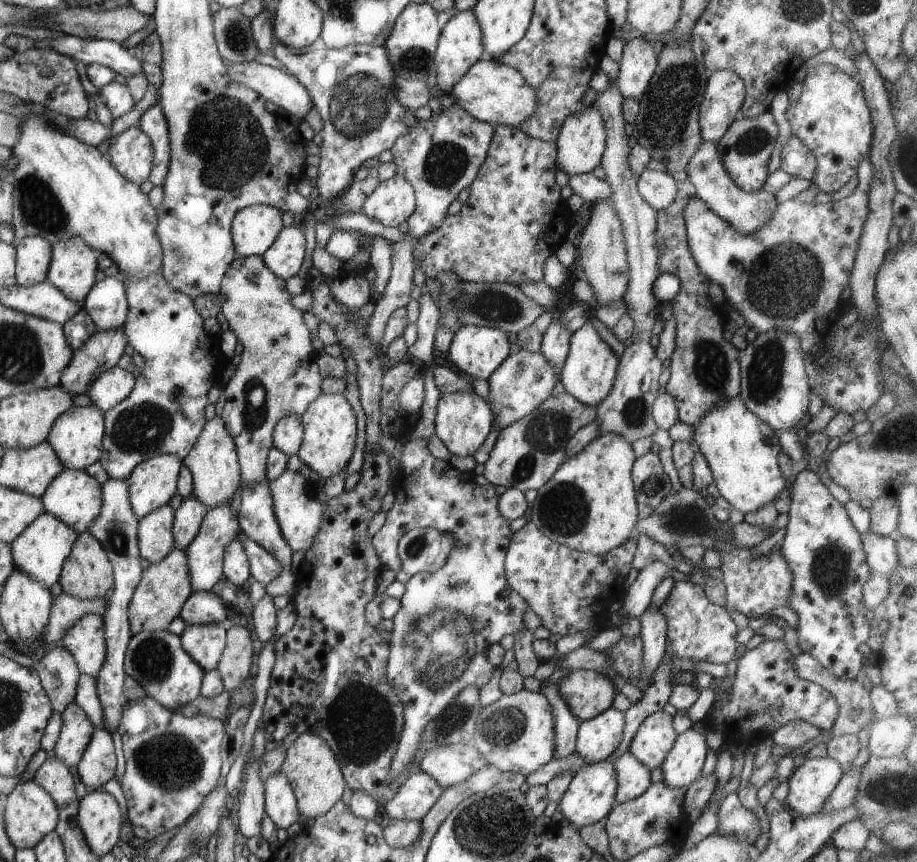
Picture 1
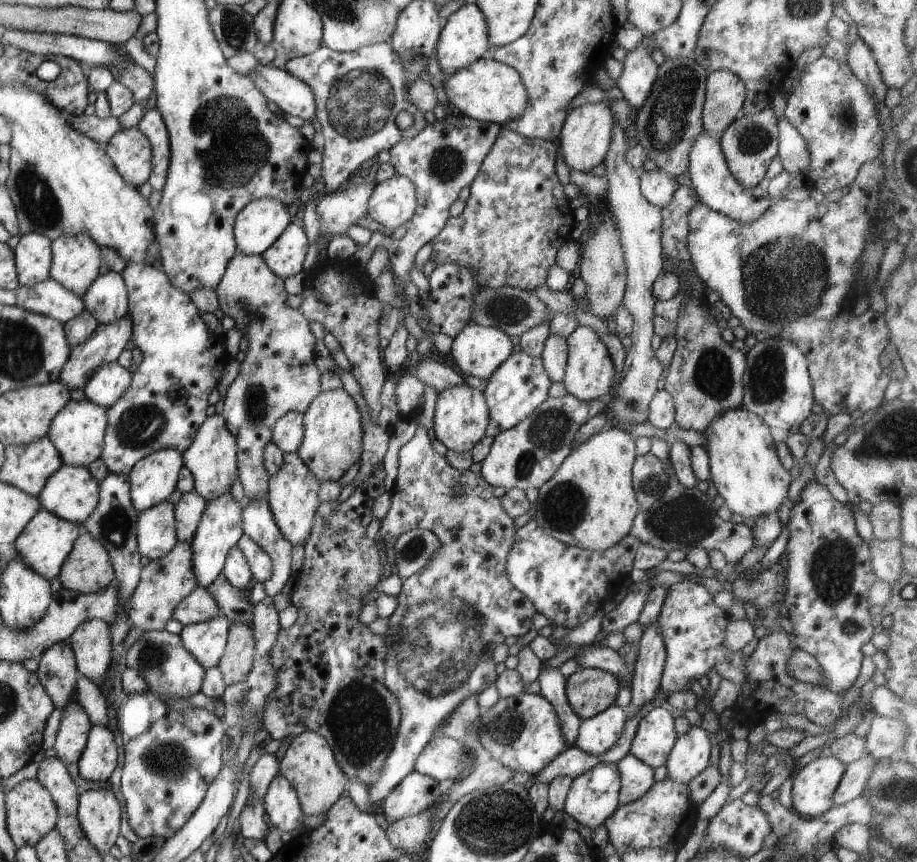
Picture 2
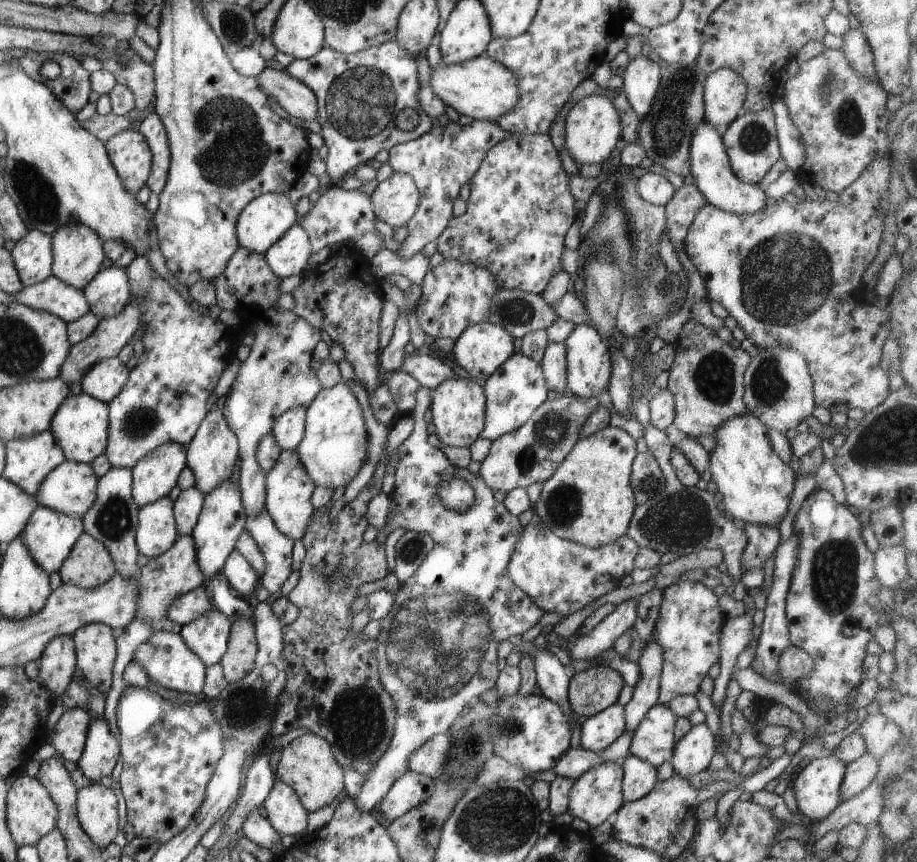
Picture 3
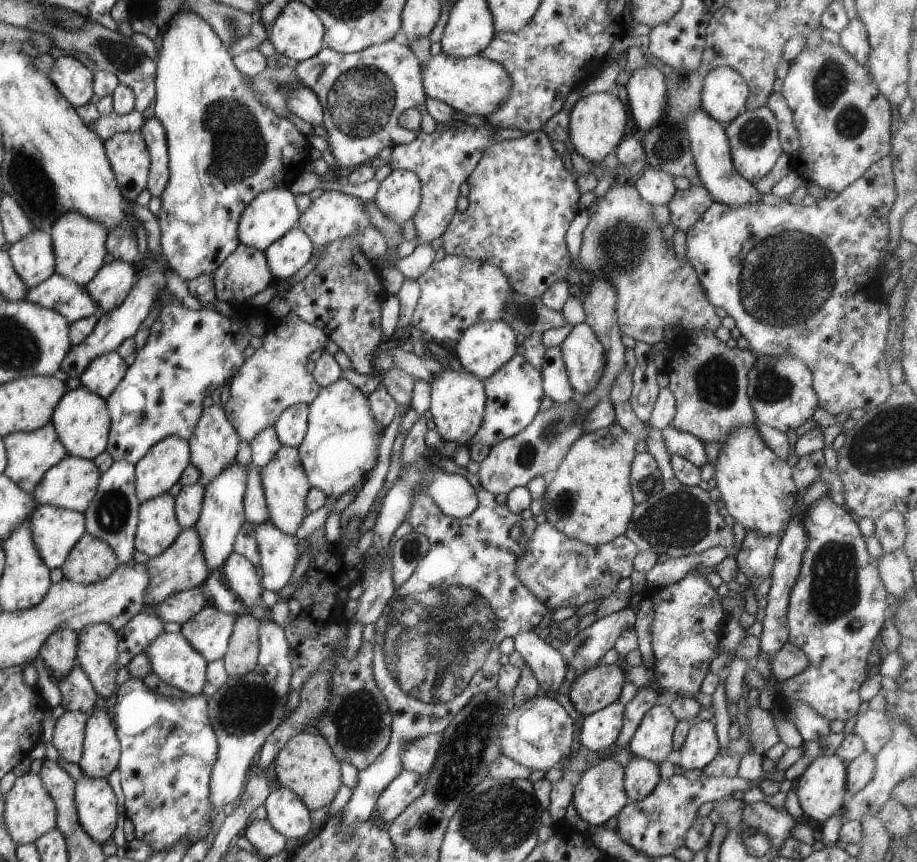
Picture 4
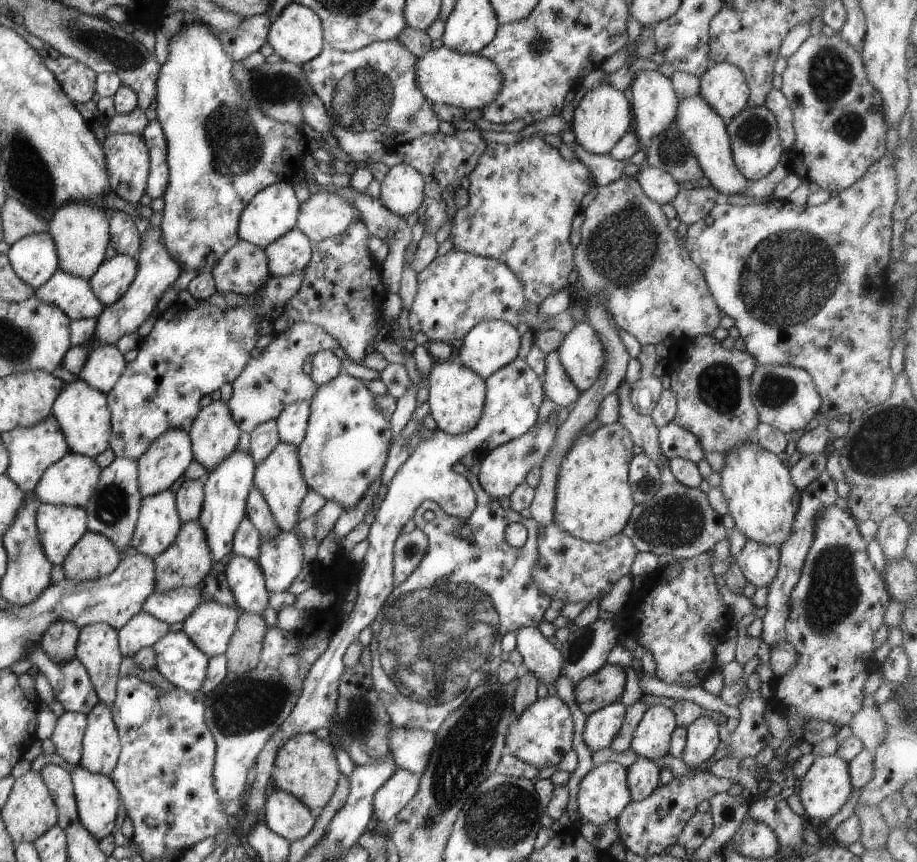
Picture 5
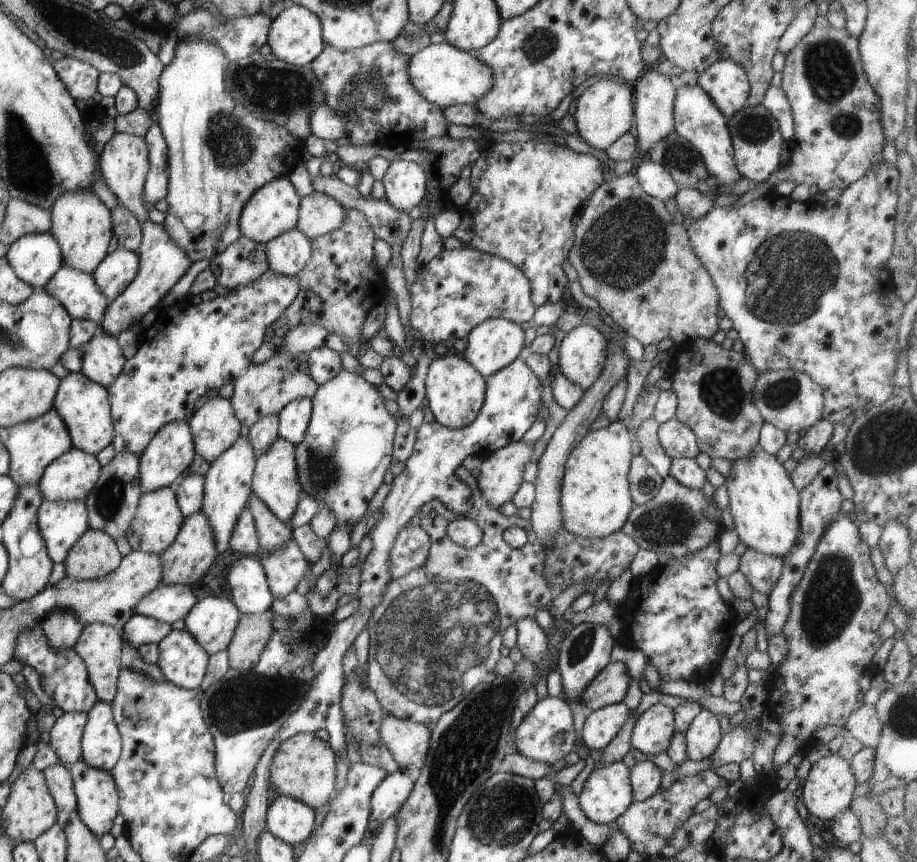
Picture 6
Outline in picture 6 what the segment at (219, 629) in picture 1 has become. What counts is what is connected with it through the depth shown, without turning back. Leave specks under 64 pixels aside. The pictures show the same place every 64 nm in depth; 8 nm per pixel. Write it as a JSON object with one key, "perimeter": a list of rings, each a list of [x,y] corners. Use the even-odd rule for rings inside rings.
{"perimeter":[[[206,597],[184,617],[184,629],[208,656],[215,655],[226,651],[240,616],[231,600]]]}

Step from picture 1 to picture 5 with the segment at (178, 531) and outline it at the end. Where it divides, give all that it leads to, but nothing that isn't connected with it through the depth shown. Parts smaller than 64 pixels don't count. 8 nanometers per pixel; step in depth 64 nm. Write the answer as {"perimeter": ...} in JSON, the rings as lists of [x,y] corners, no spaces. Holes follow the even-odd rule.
{"perimeter":[[[185,479],[175,493],[175,505],[181,524],[193,522],[201,513],[203,501],[203,479]]]}

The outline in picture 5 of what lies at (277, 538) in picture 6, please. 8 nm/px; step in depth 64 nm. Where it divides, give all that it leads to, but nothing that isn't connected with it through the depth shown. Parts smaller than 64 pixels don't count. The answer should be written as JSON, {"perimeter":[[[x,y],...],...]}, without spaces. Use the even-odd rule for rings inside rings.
{"perimeter":[[[252,486],[246,498],[245,511],[247,518],[251,520],[251,524],[253,524],[257,532],[259,532],[260,538],[269,540],[269,538],[277,536],[279,532],[283,532],[283,530],[275,524],[275,520],[273,520],[271,512],[267,504],[265,504],[265,500],[263,500],[263,496],[257,492],[255,486]]]}

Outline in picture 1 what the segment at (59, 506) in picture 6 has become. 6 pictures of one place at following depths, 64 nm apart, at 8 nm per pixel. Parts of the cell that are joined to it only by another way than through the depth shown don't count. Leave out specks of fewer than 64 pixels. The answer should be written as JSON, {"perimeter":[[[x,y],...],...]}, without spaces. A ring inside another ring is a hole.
{"perimeter":[[[43,511],[29,526],[21,532],[13,543],[10,543],[12,565],[40,585],[49,589],[58,582],[64,560],[69,556],[77,538],[74,528],[68,527],[47,511]]]}

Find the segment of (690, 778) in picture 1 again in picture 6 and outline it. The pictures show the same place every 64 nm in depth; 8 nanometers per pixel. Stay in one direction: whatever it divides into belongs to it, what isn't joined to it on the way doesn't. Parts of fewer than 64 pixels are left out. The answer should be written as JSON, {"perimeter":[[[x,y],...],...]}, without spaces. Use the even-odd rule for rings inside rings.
{"perimeter":[[[701,709],[701,712],[690,722],[684,732],[687,760],[703,760],[711,756],[717,748],[721,736],[719,720],[712,712]]]}

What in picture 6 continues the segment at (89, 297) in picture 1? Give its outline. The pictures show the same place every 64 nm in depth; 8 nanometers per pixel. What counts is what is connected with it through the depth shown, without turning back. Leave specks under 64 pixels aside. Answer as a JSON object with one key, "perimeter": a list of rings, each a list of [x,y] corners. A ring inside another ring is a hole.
{"perimeter":[[[118,246],[103,257],[90,275],[100,293],[111,301],[133,280],[137,269],[137,253]]]}

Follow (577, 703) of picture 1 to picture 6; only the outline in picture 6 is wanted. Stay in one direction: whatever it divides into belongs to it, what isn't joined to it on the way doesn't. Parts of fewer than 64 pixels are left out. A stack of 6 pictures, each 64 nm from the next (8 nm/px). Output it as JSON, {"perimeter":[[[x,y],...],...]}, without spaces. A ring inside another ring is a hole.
{"perimeter":[[[609,662],[583,690],[580,705],[587,712],[598,710],[612,703],[619,703],[628,689],[630,676],[621,662]]]}

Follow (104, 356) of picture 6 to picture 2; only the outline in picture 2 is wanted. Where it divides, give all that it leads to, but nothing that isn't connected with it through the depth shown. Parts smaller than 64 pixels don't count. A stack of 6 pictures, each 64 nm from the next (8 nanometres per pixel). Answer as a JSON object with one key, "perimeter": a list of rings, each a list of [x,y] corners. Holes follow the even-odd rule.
{"perimeter":[[[113,361],[95,369],[82,390],[87,399],[107,410],[127,390],[130,380],[130,372]]]}

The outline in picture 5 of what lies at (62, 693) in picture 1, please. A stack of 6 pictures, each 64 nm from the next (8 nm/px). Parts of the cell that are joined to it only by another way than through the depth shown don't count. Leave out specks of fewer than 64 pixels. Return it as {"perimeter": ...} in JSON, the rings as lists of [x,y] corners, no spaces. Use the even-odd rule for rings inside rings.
{"perimeter":[[[55,620],[41,636],[41,650],[57,664],[67,662],[75,657],[78,634],[79,628],[73,622]]]}

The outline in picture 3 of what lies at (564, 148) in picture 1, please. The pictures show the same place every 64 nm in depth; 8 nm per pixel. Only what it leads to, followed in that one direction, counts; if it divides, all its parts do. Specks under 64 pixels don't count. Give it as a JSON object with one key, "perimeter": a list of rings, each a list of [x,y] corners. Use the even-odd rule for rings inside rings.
{"perimeter":[[[588,95],[571,107],[564,119],[564,148],[576,164],[602,164],[620,143],[619,116],[613,103],[601,95]]]}

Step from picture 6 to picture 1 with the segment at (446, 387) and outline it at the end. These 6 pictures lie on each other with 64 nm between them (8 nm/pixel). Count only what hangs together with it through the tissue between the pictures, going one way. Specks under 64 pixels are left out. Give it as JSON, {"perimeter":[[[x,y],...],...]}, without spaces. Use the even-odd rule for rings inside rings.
{"perimeter":[[[455,391],[442,395],[437,401],[434,432],[450,454],[472,456],[490,430],[492,430],[492,412],[482,396]]]}

